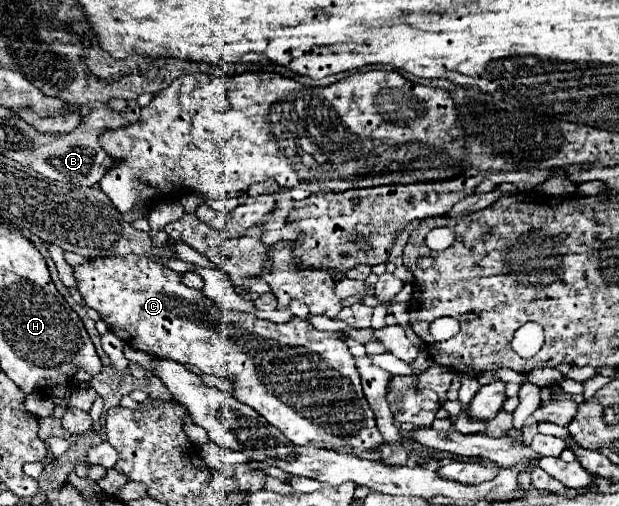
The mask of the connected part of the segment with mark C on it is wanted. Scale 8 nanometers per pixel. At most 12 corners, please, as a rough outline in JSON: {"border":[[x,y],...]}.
{"border":[[137,254],[75,266],[127,346],[229,378],[297,446],[383,442],[307,318],[219,312]]}

